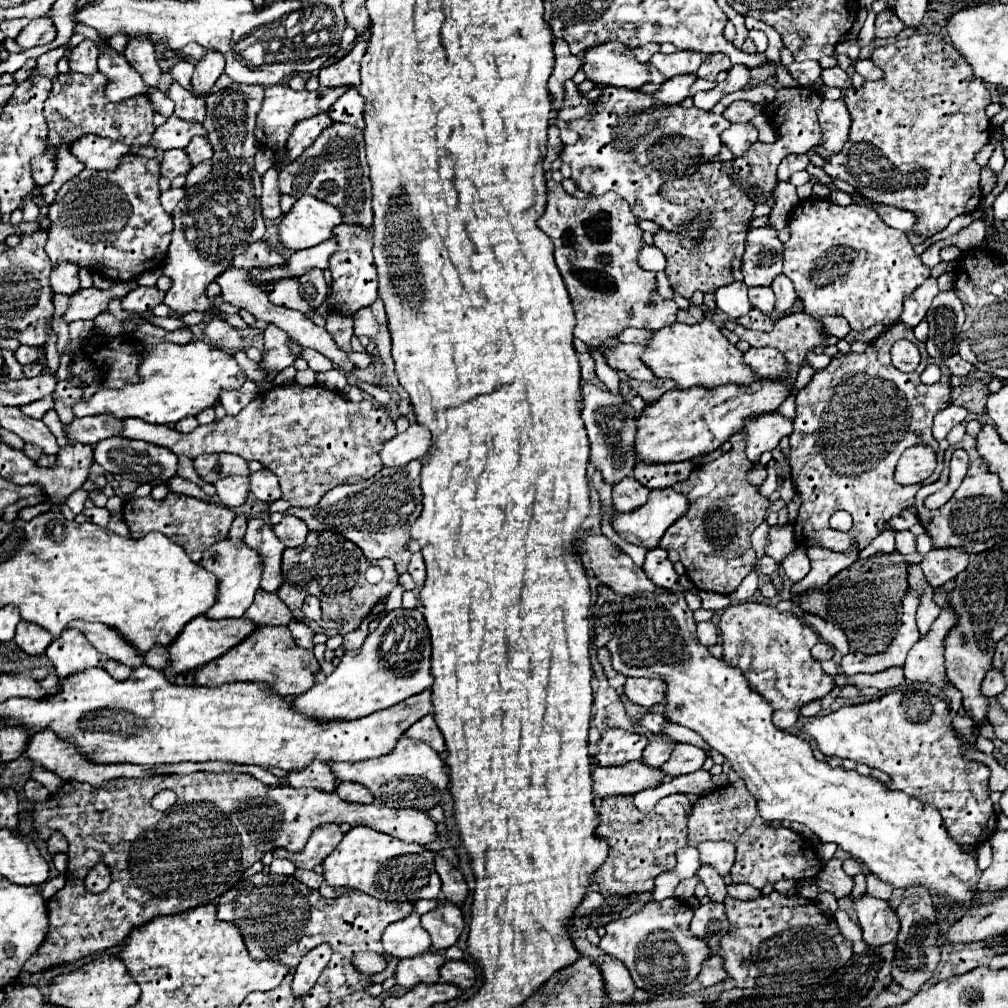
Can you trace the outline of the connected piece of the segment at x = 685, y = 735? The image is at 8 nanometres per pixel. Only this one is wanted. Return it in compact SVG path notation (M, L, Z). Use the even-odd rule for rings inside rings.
M667 721L667 725L665 725L665 735L671 737L671 739L675 739L675 741L693 743L693 745L705 749L705 751L707 751L705 769L711 769L711 767L713 767L713 759L711 759L711 755L709 755L709 745L705 743L705 739L703 739L701 735L697 735L697 733L691 731L691 729L685 729L685 727L679 727L679 725L675 725L675 723L669 723L669 721Z

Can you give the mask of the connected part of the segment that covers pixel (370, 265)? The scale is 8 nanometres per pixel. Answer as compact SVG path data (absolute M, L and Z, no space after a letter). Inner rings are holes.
M339 225L333 231L333 239L339 243L339 251L331 257L329 269L333 271L333 285L329 295L329 309L341 315L353 315L355 311L373 305L377 299L377 269L373 259L373 229L359 225Z

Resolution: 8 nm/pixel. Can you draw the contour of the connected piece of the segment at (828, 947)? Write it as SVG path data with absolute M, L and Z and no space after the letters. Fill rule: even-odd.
M773 891L747 901L727 895L723 905L729 931L721 939L719 953L725 959L729 977L737 981L737 987L757 989L785 983L815 985L833 975L853 955L851 941L841 935L837 921L801 895L781 895Z

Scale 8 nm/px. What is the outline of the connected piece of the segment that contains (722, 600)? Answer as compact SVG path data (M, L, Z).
M699 593L703 607L705 609L713 609L713 611L723 611L725 607L729 607L729 597L727 595L719 595L719 593Z

